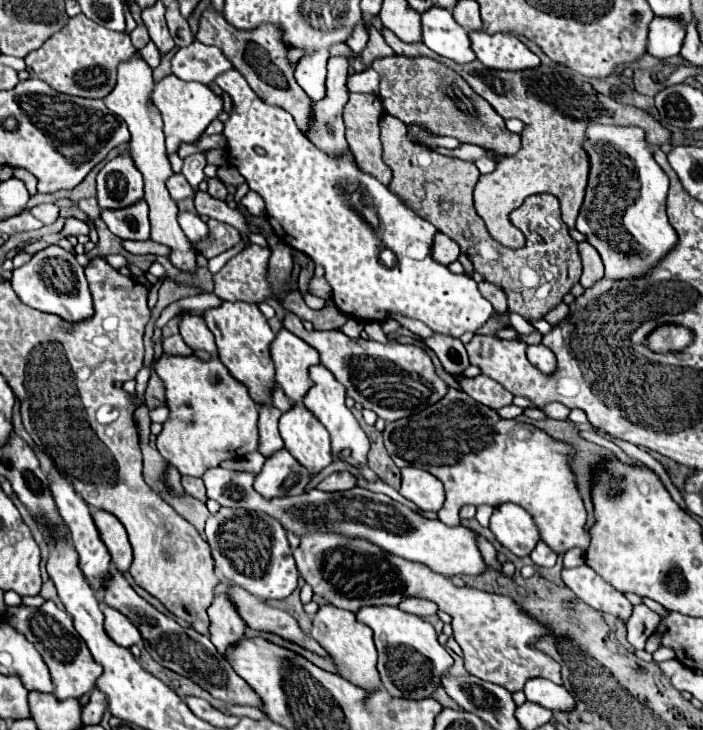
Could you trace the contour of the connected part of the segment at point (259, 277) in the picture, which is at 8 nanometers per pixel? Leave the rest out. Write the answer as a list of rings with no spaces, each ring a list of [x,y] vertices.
[[[248,245],[214,275],[214,293],[228,301],[264,301],[270,297],[266,283],[268,259],[268,247]]]

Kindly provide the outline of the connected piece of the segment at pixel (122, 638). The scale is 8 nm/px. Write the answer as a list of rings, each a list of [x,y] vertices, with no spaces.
[[[102,605],[102,613],[106,617],[106,621],[104,621],[106,633],[114,643],[118,643],[122,647],[132,647],[132,645],[142,643],[140,631],[120,611],[110,609],[108,605]]]

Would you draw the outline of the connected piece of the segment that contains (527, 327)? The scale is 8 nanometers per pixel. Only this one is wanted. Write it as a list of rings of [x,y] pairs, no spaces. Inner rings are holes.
[[[516,313],[510,315],[510,324],[520,334],[530,334],[536,331],[528,321]]]

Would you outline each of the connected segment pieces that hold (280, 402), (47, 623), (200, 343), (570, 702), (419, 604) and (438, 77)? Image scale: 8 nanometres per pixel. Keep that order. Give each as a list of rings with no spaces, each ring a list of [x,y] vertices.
[[[276,385],[274,389],[272,389],[272,395],[270,395],[270,399],[272,399],[272,405],[276,405],[280,411],[286,411],[286,409],[290,409],[290,405],[292,405],[292,401],[282,393],[282,389]]]
[[[44,601],[42,607],[8,607],[4,619],[38,649],[50,669],[52,681],[56,685],[54,693],[58,699],[80,699],[84,693],[90,693],[94,689],[94,681],[102,675],[102,667],[90,657],[86,643],[82,637],[78,637],[78,631],[72,625],[72,617],[64,609],[56,607],[54,601]]]
[[[184,315],[180,321],[180,335],[186,341],[186,345],[194,351],[208,351],[210,357],[216,357],[216,343],[214,335],[206,327],[204,321],[200,321],[198,315]]]
[[[532,679],[524,685],[526,699],[550,709],[550,711],[568,711],[574,707],[574,697],[562,687],[546,679]]]
[[[404,599],[398,607],[404,613],[412,613],[418,617],[428,617],[428,615],[434,615],[438,611],[438,605],[434,605],[432,601],[426,601],[426,599]]]
[[[394,55],[374,61],[372,69],[380,75],[378,95],[382,99],[384,111],[398,117],[406,125],[420,123],[438,135],[454,137],[460,143],[488,147],[500,155],[514,155],[520,149],[520,135],[510,133],[494,107],[478,97],[470,85],[466,85],[466,81],[462,81],[462,77],[446,65],[428,57],[408,59]]]

